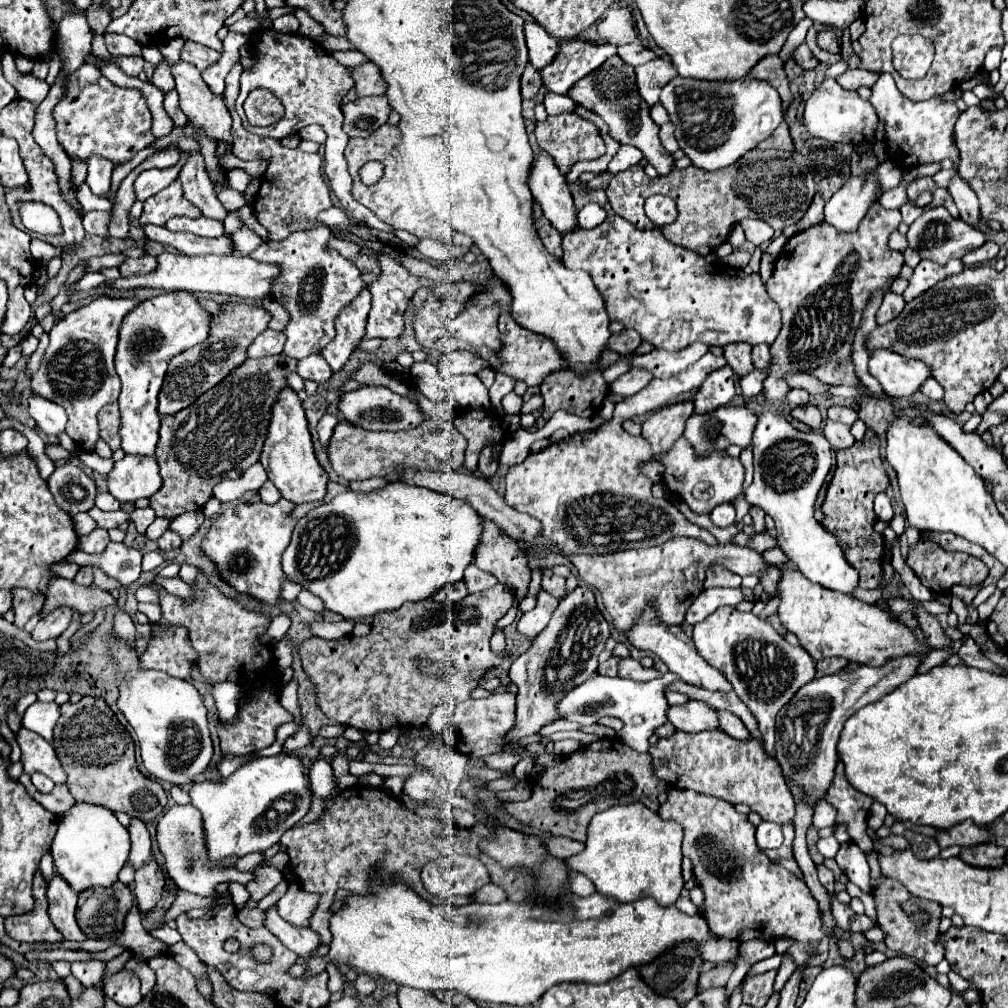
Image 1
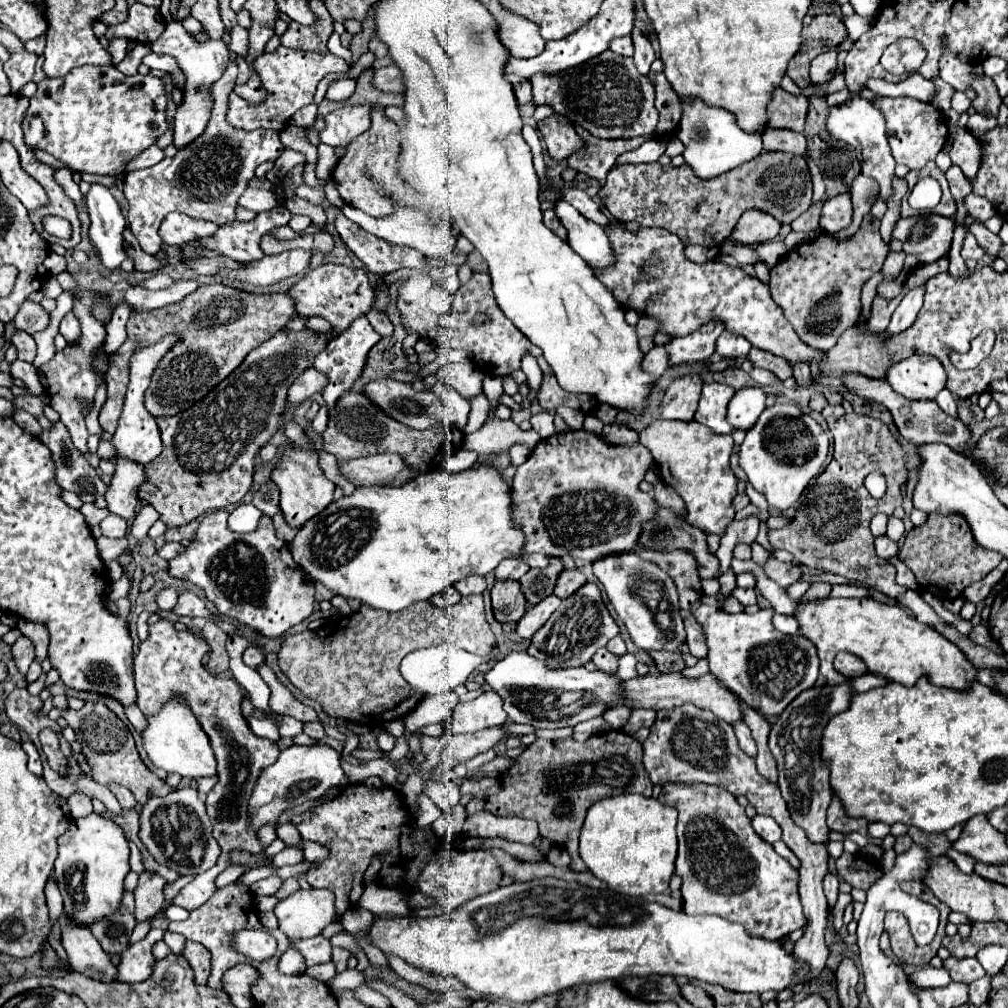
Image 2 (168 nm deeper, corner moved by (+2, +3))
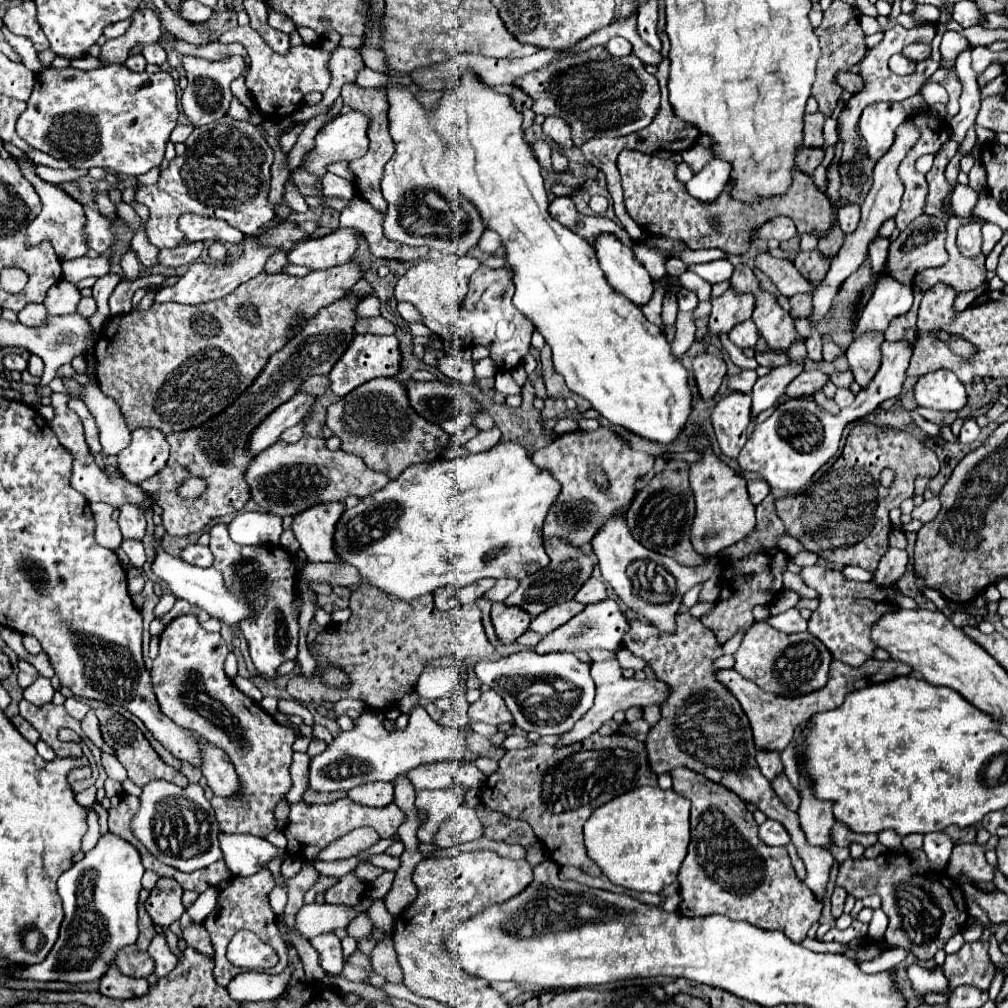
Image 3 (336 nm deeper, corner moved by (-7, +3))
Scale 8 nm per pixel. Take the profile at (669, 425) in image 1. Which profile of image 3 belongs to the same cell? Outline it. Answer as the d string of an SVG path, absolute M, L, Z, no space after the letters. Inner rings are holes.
M702 353L694 359L694 379L698 393L702 401L710 401L716 393L718 387L726 375L726 363L720 357L714 357L710 353Z

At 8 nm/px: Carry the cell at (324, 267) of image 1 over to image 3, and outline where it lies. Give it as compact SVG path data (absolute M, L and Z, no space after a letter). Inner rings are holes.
M370 295L366 299L362 299L356 307L356 317L364 319L364 317L378 317L380 315L380 299L376 295Z

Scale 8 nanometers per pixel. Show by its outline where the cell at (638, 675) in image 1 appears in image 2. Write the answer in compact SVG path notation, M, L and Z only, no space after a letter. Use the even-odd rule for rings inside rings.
M599 649L595 655L593 655L593 663L597 665L599 671L605 671L605 673L615 673L617 671L617 663L619 663L619 657L613 655L611 651L607 649Z

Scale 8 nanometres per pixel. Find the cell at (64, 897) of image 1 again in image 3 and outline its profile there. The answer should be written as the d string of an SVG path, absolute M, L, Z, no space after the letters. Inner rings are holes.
M116 963L108 965L106 973L100 977L100 993L114 997L114 999L130 999L140 997L148 991L146 979L134 979L128 975L122 975L116 967Z

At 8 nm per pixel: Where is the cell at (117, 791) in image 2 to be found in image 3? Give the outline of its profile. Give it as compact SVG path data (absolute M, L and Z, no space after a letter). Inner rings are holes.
M102 753L102 765L110 779L116 779L120 783L126 781L126 769L120 765L120 761L112 753Z

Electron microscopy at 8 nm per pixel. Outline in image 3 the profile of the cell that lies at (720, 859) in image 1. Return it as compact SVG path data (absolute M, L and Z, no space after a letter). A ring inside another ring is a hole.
M674 769L670 775L674 781L672 789L692 803L690 811L692 839L688 845L688 855L678 873L680 895L682 895L678 913L684 917L704 917L720 913L728 915L730 919L748 921L760 929L782 929L788 939L800 943L806 937L808 929L814 923L818 923L822 913L822 903L804 885L804 881L796 877L786 847L770 847L764 841L760 841L758 823L746 809L746 803L724 785L708 781L704 775L694 773L690 769Z

